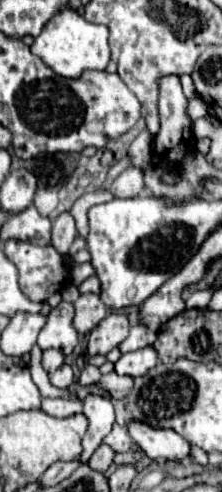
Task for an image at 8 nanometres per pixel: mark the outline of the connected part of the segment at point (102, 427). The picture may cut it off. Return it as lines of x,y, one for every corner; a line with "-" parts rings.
89,395
83,401
83,413
89,419
89,429
83,437
83,451
77,457
79,463
87,463
91,459
115,423
113,405
107,395

